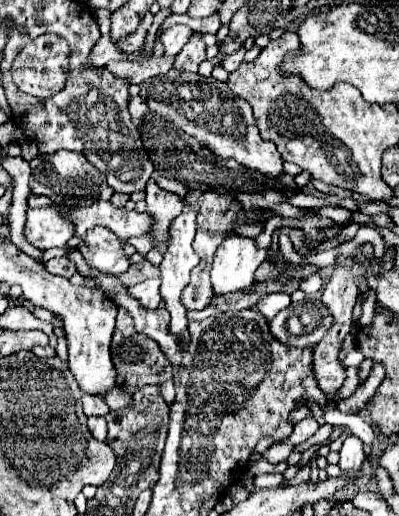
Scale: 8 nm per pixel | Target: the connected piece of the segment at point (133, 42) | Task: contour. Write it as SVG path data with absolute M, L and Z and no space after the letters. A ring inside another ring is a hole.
M142 18L140 26L138 26L138 30L136 30L134 34L128 34L126 38L122 38L122 42L116 42L118 50L124 52L124 54L132 54L132 52L136 52L138 48L142 48L150 26L152 26L152 18Z

